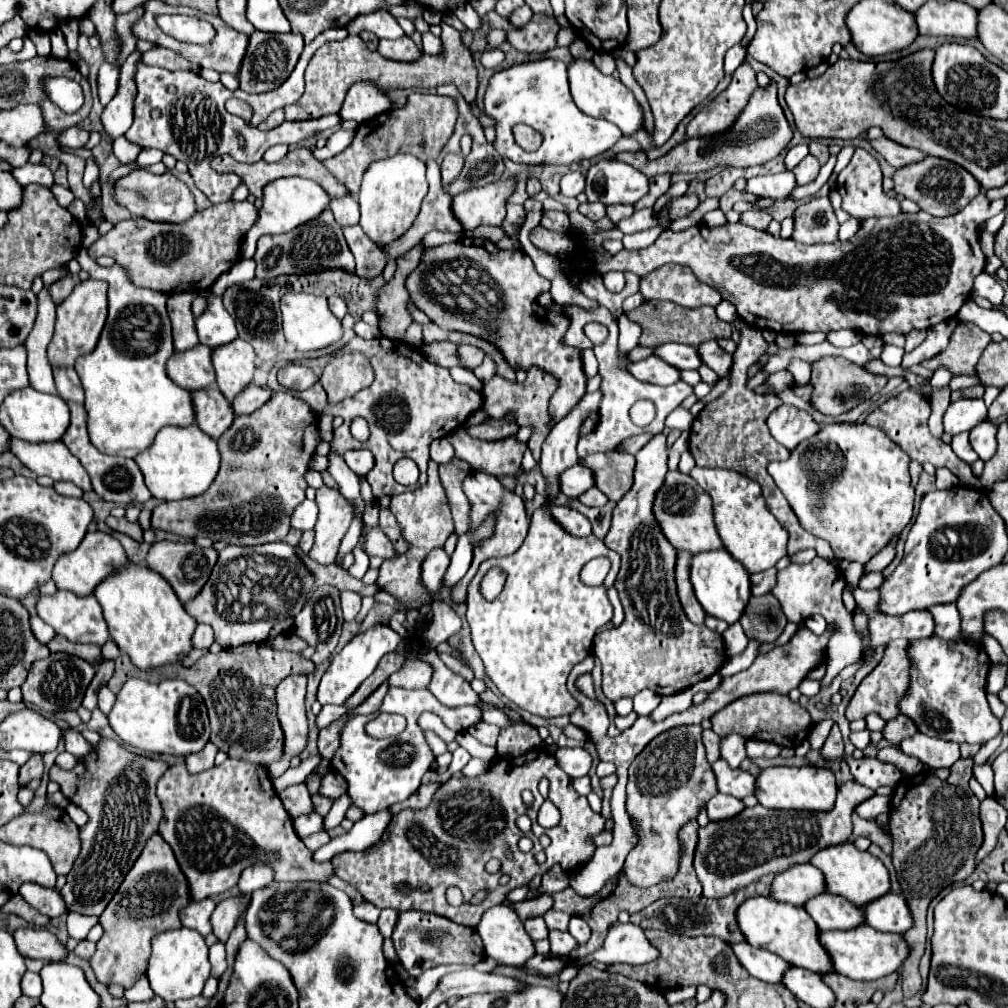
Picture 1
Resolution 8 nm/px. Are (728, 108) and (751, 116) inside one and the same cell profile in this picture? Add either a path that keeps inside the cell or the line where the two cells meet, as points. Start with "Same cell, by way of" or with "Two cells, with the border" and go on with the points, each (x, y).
Two cells, with the border (721, 135), (733, 127), (733, 122), (736, 122), (737, 118), (740, 117), (745, 106), (749, 103), (749, 98), (752, 98), (754, 91), (757, 89)

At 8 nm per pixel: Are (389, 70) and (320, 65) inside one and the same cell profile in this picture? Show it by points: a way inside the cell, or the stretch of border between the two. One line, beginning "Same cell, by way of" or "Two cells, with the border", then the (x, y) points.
Same cell, by way of (373, 65), (339, 78)

